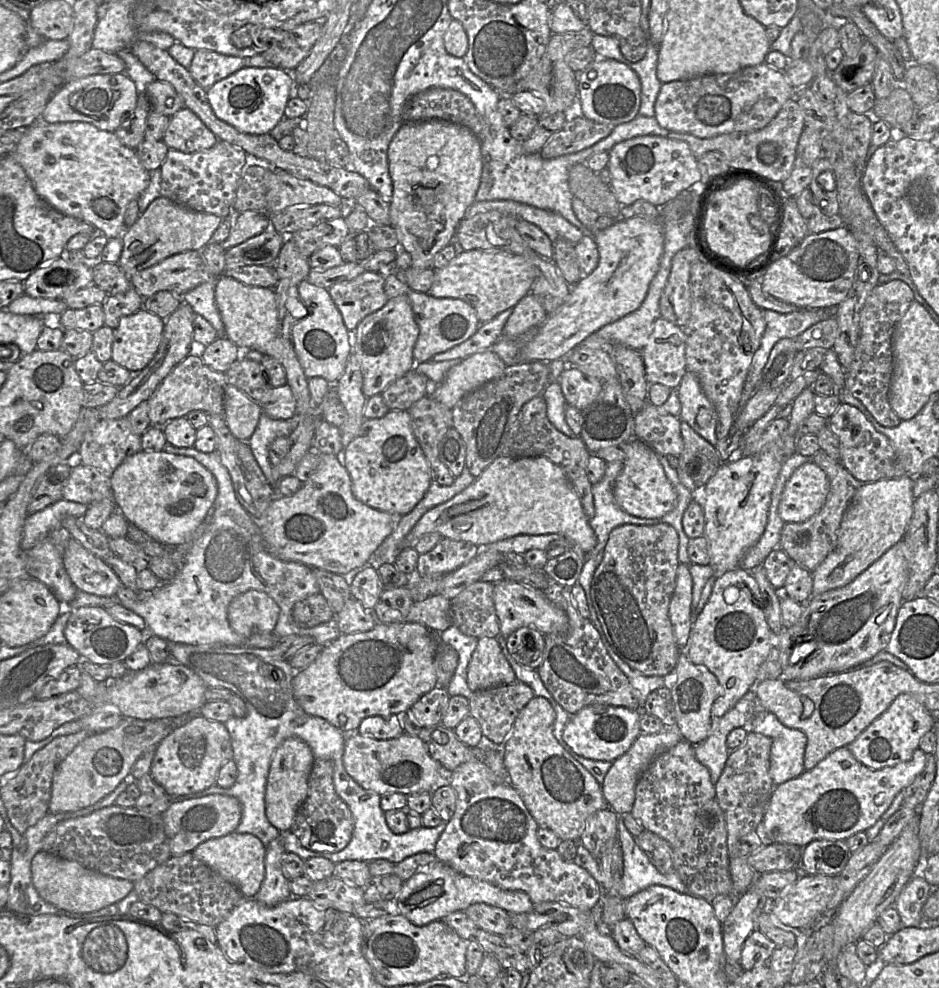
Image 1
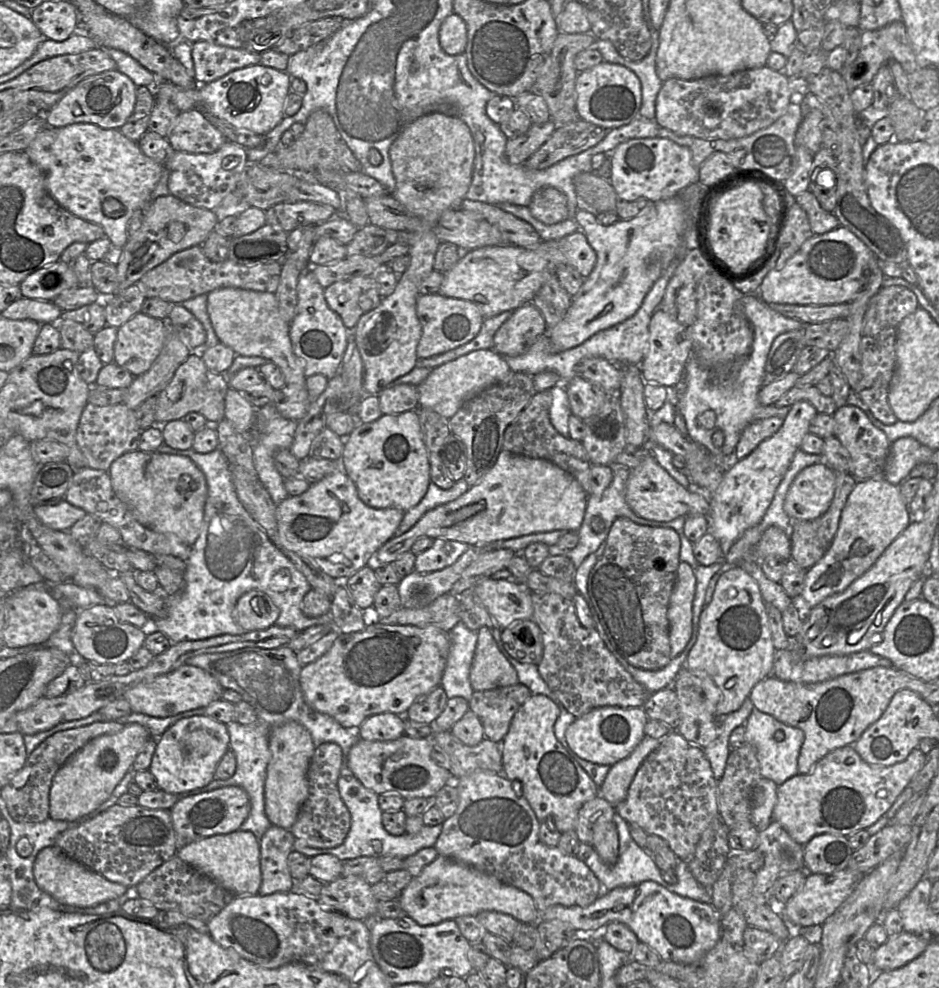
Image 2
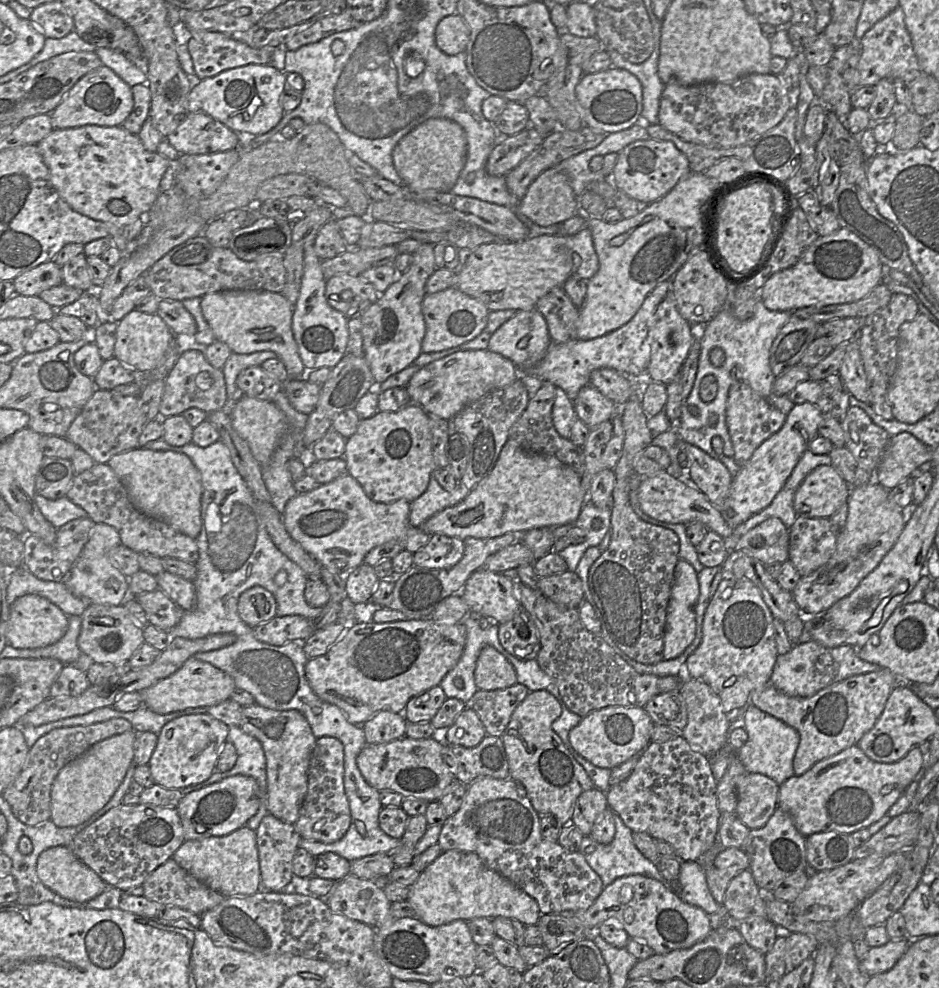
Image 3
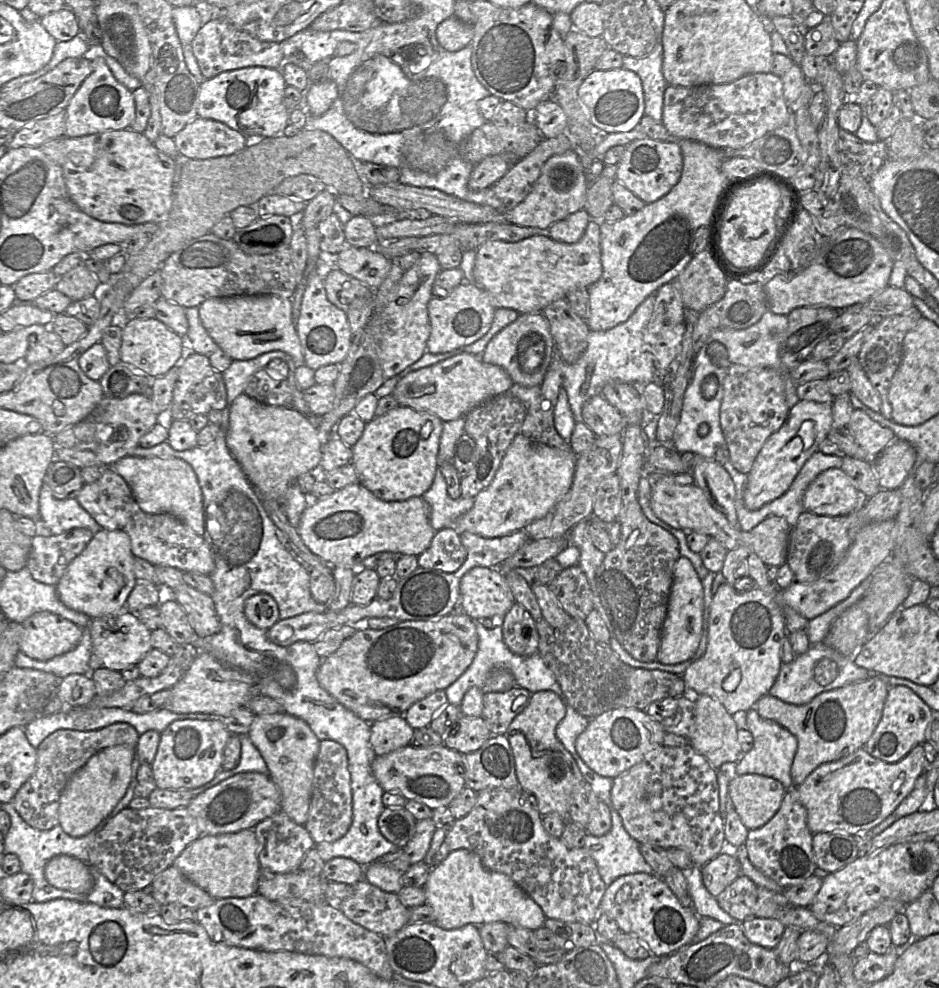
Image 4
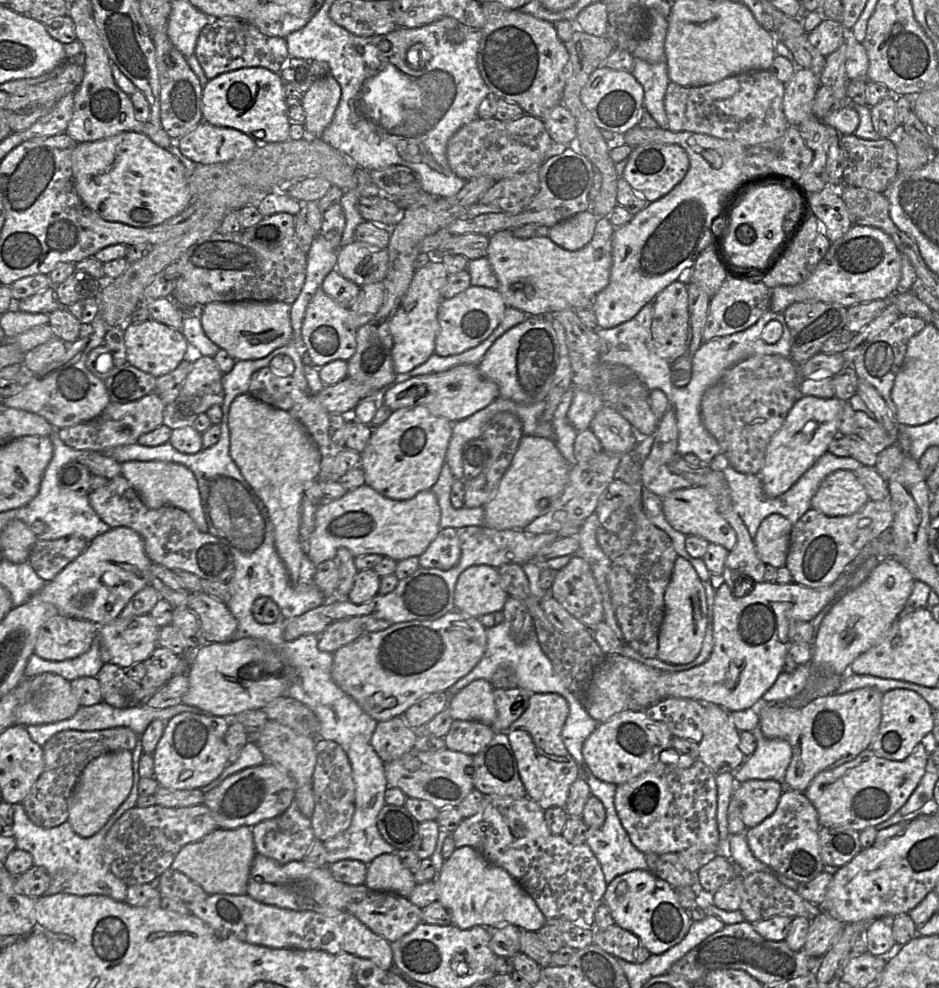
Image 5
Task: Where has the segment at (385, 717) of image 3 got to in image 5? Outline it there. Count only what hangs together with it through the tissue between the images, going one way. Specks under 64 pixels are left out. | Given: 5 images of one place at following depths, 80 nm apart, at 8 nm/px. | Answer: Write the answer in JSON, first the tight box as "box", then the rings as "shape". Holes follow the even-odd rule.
{"box":[371,716,418,762],"shape":[[[403,716],[377,723],[371,744],[383,762],[391,762],[415,748],[418,732],[411,728]]]}

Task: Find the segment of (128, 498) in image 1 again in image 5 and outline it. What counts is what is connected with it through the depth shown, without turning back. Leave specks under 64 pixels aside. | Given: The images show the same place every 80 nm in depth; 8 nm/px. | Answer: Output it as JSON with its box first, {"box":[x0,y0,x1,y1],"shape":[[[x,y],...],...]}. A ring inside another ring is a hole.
{"box":[121,461,208,532],"shape":[[[126,461],[121,463],[121,474],[133,486],[147,507],[151,509],[163,506],[180,508],[190,515],[201,532],[208,532],[198,482],[189,468],[175,462]]]}

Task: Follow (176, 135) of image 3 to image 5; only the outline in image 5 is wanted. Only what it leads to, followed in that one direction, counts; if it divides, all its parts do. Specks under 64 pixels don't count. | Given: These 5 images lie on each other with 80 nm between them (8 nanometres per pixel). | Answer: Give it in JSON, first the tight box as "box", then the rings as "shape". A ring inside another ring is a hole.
{"box":[179,121,258,164],"shape":[[[202,121],[193,131],[179,139],[180,152],[195,163],[215,164],[249,159],[258,145],[245,133],[229,127],[214,126]]]}

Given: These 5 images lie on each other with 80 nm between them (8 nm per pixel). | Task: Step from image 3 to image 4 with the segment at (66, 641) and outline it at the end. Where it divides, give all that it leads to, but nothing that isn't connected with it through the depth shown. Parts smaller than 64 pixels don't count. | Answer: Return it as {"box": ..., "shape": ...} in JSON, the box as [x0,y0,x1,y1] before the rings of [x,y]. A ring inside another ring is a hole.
{"box":[14,626,93,679],"shape":[[[85,626],[82,629],[80,642],[69,652],[47,661],[41,661],[19,651],[14,661],[15,666],[52,673],[59,679],[63,679],[70,674],[89,675],[91,673],[89,660],[93,654],[92,642],[89,627]]]}

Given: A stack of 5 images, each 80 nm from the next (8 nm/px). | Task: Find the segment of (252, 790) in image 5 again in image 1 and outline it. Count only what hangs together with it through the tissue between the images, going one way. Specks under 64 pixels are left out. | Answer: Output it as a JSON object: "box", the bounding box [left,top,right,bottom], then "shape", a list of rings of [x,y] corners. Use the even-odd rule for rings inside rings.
{"box":[161,794,242,856],"shape":[[[210,794],[201,798],[172,803],[161,816],[165,834],[169,839],[171,855],[178,856],[192,852],[204,841],[234,832],[241,820],[242,807],[235,797]]]}

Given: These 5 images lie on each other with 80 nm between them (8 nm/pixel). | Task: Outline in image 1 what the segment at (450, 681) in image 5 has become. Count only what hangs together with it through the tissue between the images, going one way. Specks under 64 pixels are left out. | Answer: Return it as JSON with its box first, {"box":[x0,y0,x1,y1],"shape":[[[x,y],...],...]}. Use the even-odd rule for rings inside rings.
{"box":[292,623,438,735],"shape":[[[377,623],[366,632],[341,634],[324,646],[317,658],[302,670],[296,670],[292,680],[294,698],[309,715],[321,717],[345,735],[358,732],[363,719],[390,716],[411,709],[421,696],[438,686],[435,658],[438,637],[419,623]]]}

